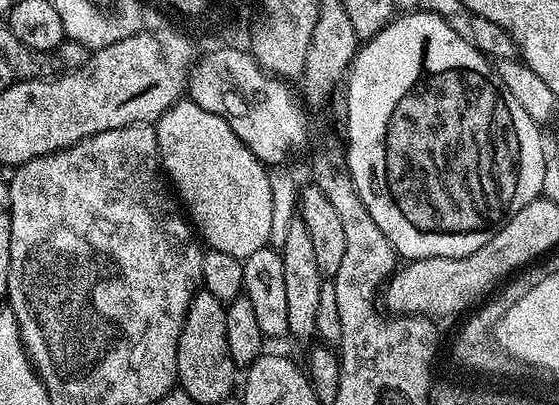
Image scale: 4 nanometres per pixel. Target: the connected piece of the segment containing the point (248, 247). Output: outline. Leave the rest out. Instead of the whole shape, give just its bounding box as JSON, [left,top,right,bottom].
[154,99,274,259]

